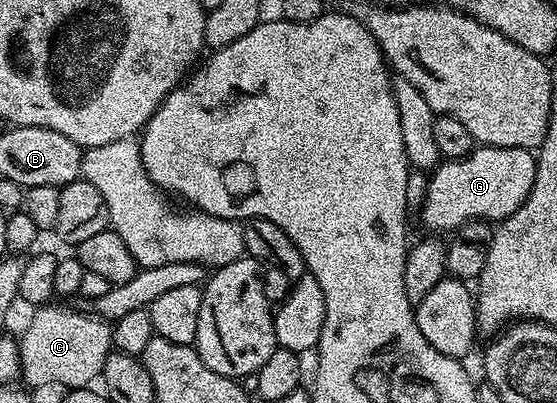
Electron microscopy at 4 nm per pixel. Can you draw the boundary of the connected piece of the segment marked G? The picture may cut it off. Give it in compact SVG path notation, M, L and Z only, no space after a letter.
M474 146L473 150L462 159L450 159L432 169L428 176L429 184L425 187L425 200L421 203L421 219L433 230L430 232L452 233L473 219L500 221L511 217L511 213L515 213L515 209L519 209L523 201L527 201L531 193L531 185L535 185L536 168L536 154L522 147Z

